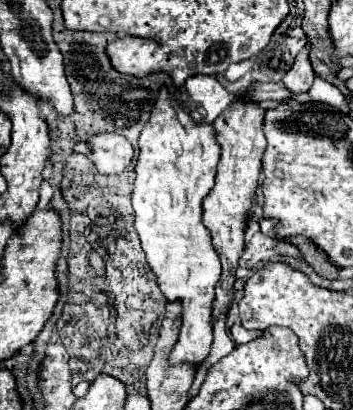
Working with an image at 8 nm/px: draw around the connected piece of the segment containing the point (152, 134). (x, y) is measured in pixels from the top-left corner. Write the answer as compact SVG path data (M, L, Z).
M164 87L158 95L158 101L150 113L146 127L140 133L140 155L136 159L136 181L132 191L132 205L134 205L134 227L138 231L142 249L146 253L146 263L156 275L156 283L166 297L168 303L180 301L182 303L182 325L180 337L174 349L168 355L170 365L178 363L192 363L200 367L212 347L212 305L216 299L216 283L220 281L220 259L212 247L212 239L208 229L202 223L202 199L214 187L216 165L220 159L220 147L216 143L214 127L210 123L196 123L192 121L190 113L178 103L178 99Z

